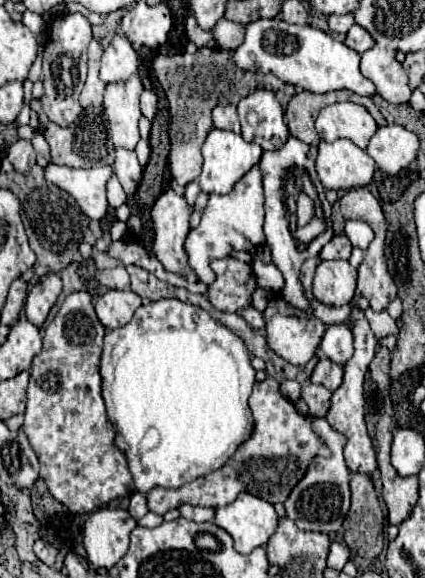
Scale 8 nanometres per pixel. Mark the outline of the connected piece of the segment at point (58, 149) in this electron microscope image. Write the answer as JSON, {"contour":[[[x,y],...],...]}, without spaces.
{"contour":[[[32,99],[30,101],[30,107],[34,111],[38,111],[40,115],[40,131],[44,133],[48,145],[50,145],[50,151],[52,151],[52,163],[56,165],[66,165],[66,167],[96,167],[96,165],[110,165],[114,161],[114,149],[108,141],[108,117],[104,113],[102,107],[96,107],[96,109],[84,109],[78,119],[62,129],[60,125],[52,123],[46,113],[42,111],[42,103],[40,99]]]}

